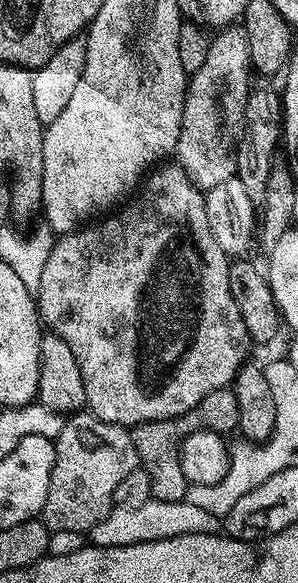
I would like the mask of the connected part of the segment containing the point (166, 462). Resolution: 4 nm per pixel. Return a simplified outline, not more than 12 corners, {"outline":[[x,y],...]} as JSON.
{"outline":[[230,388],[190,412],[131,427],[153,498],[187,499],[180,446],[199,430],[238,427]]}

